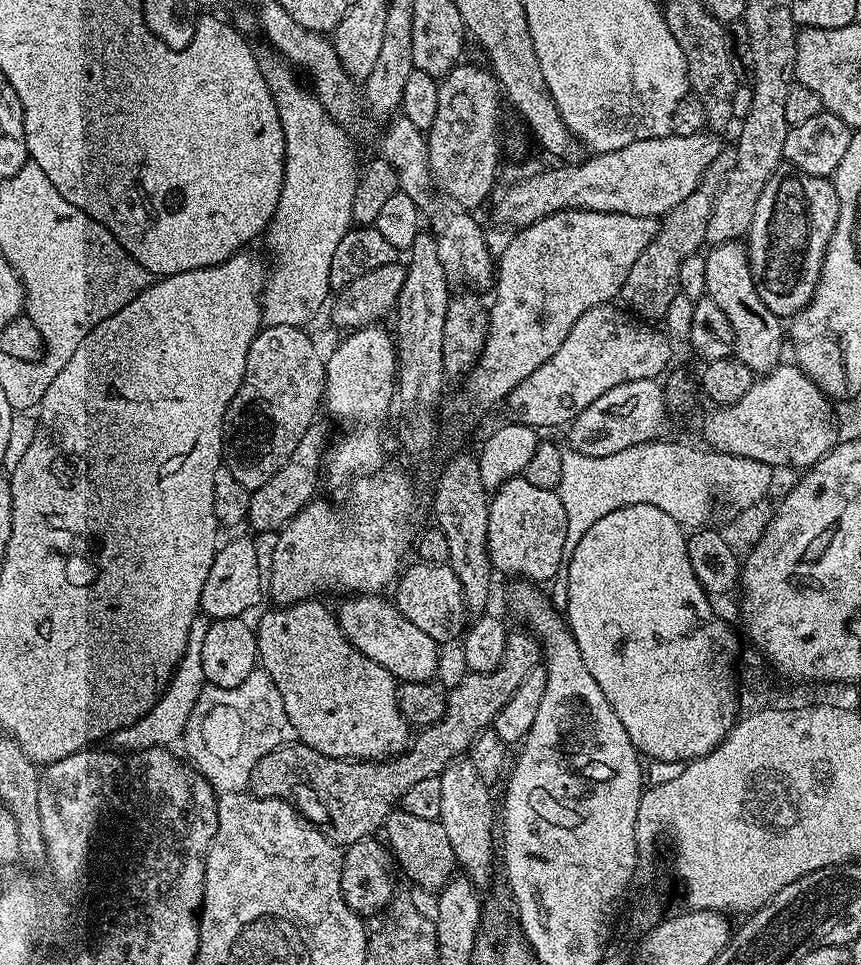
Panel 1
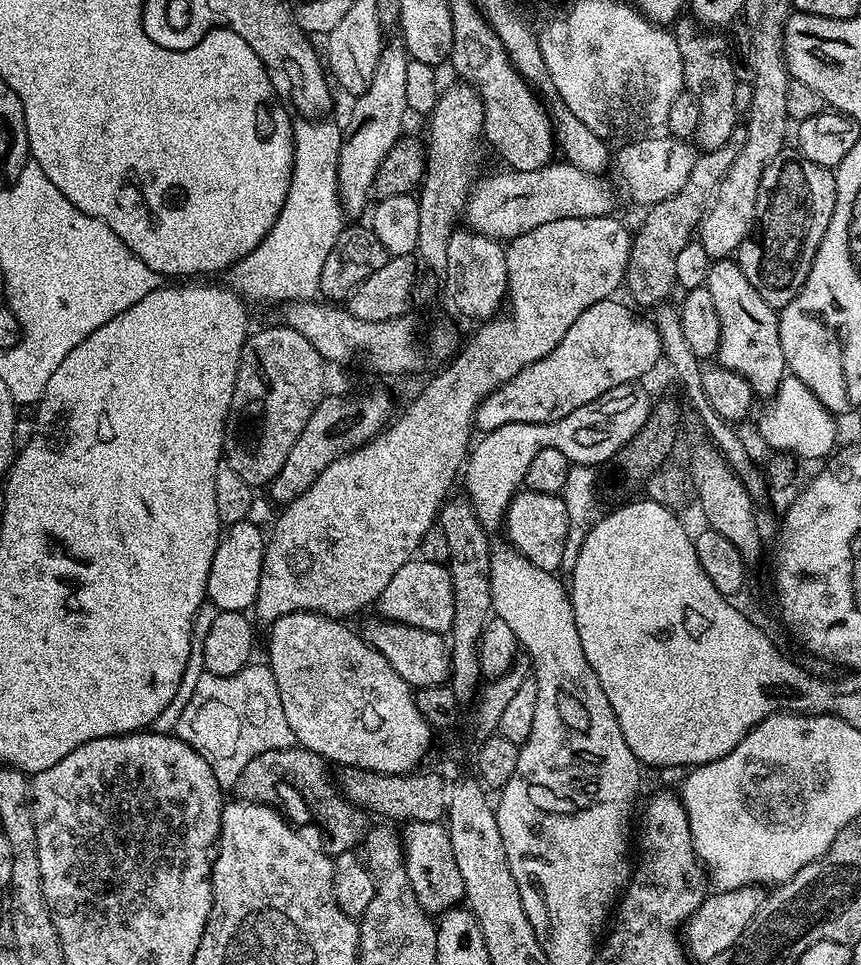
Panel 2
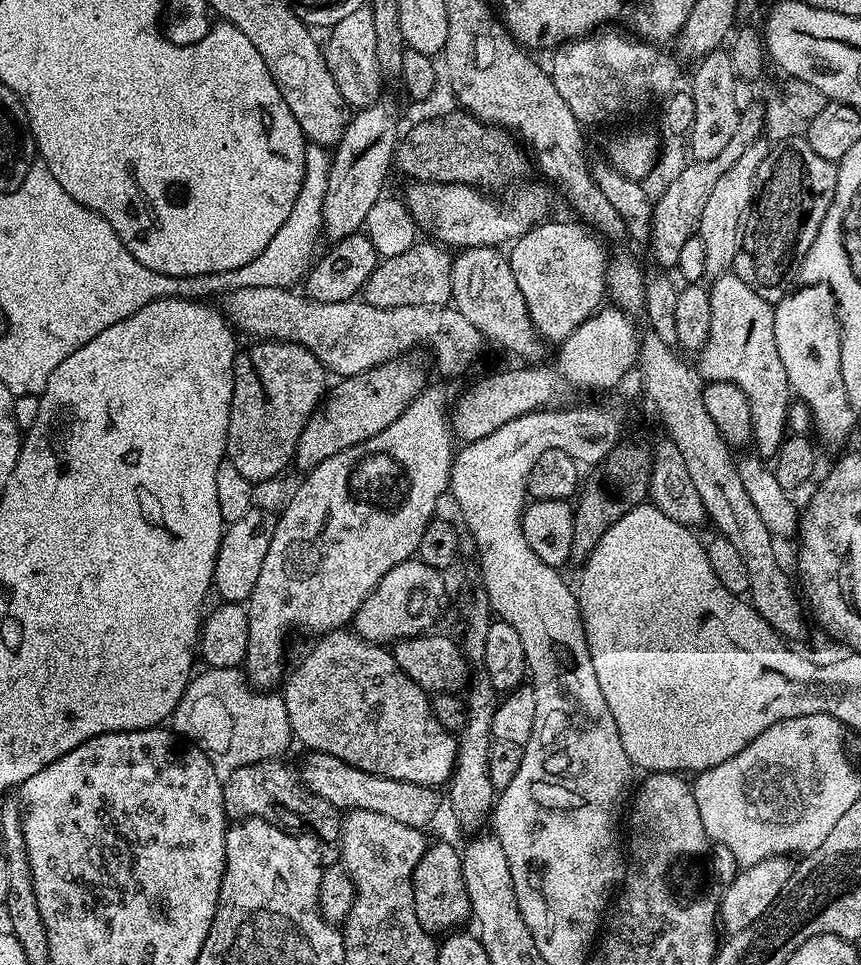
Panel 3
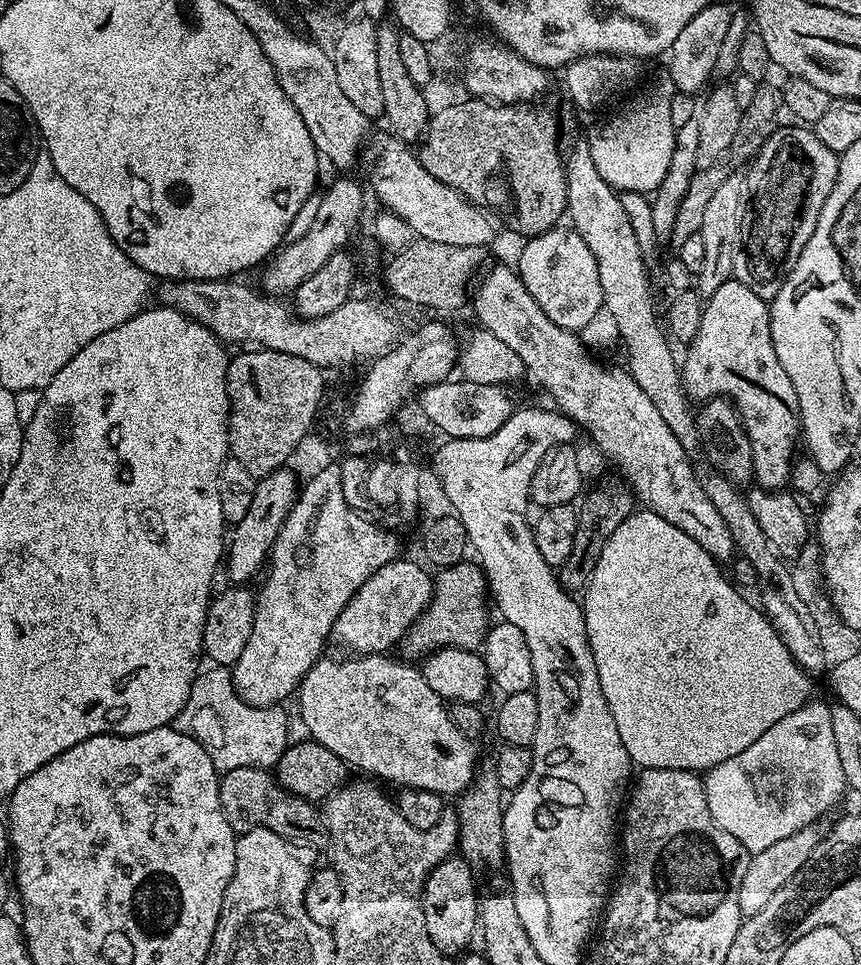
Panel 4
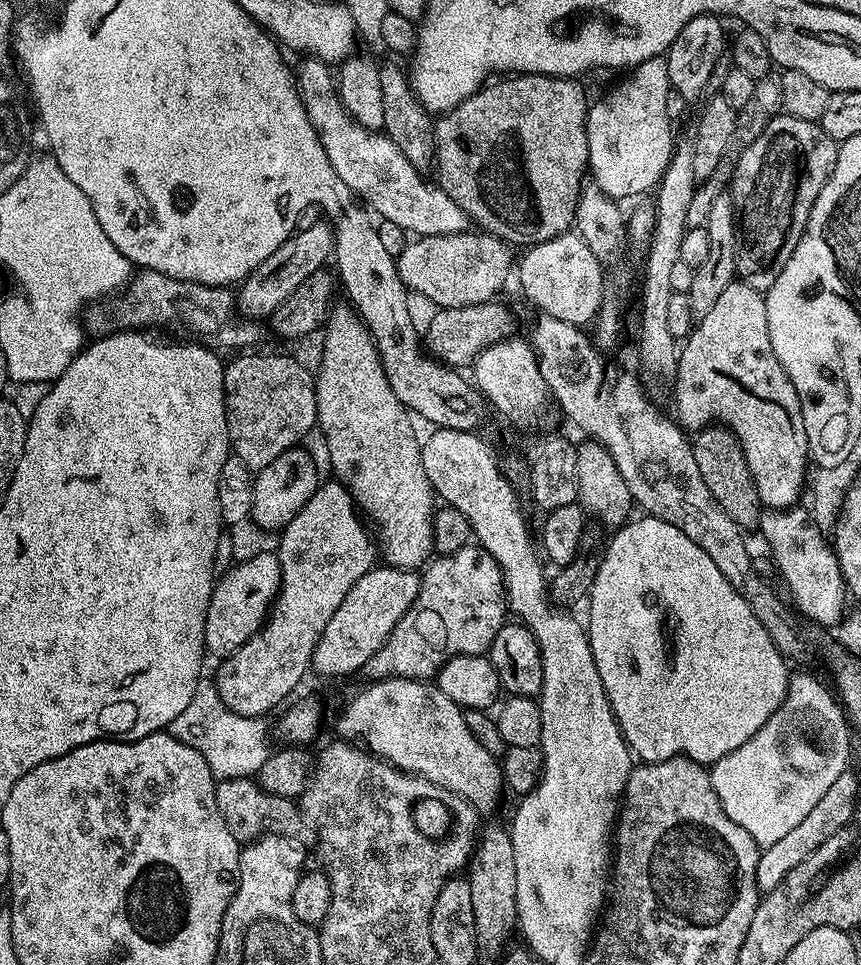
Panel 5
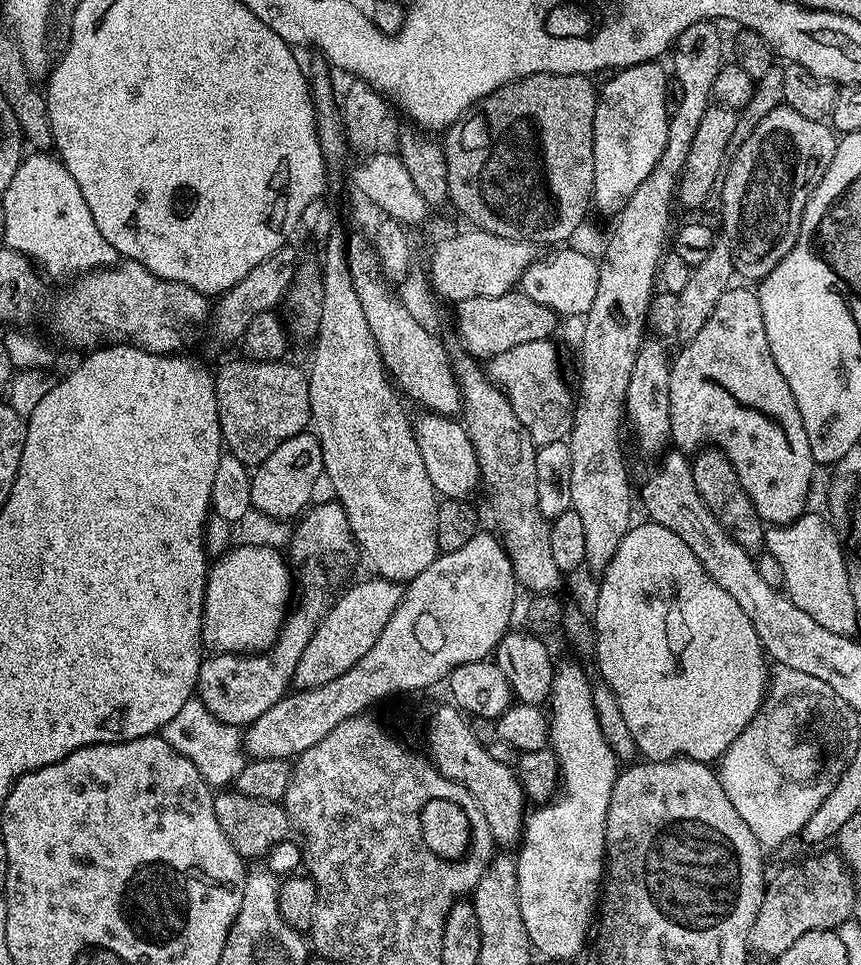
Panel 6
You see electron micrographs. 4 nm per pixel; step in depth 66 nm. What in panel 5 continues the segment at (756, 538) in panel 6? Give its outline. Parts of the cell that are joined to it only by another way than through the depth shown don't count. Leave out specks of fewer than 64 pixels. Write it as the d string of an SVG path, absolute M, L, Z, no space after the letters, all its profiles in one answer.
M715 423L701 428L691 437L691 441L694 462L702 474L702 482L706 482L706 490L710 490L718 506L722 506L722 510L741 530L759 529L762 505L752 475L746 466L746 454L742 454L742 446L736 435L724 425Z

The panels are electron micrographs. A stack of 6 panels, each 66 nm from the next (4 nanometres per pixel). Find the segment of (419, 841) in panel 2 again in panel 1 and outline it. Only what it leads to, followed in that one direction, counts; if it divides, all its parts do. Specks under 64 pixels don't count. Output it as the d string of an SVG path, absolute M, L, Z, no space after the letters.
M394 810L389 814L388 820L384 823L382 832L386 837L387 847L391 850L395 859L397 856L409 878L412 879L418 887L439 890L443 888L453 876L457 875L458 865L456 855L454 854L454 846L450 846L450 838L446 835L446 826L442 826L439 820L418 818L418 814L414 814L413 812Z

